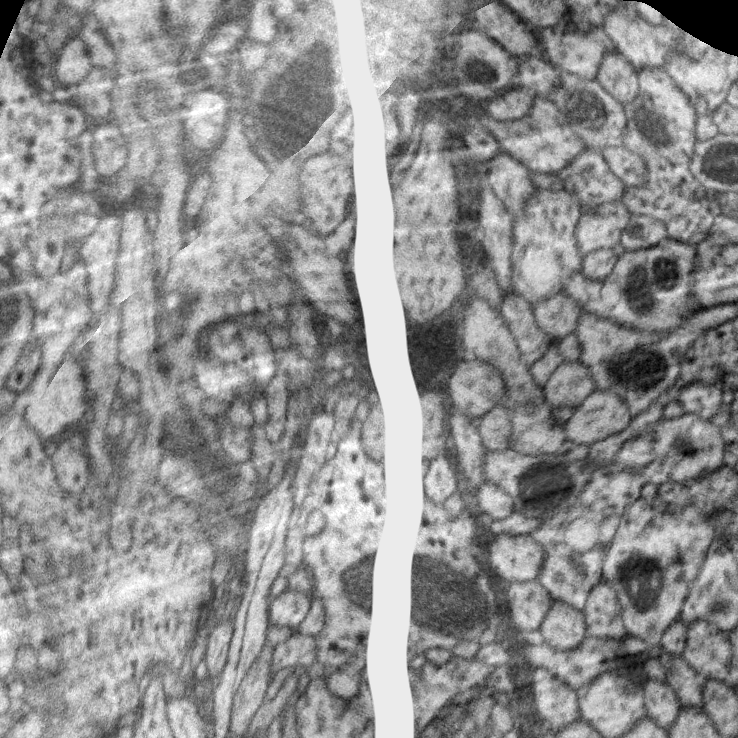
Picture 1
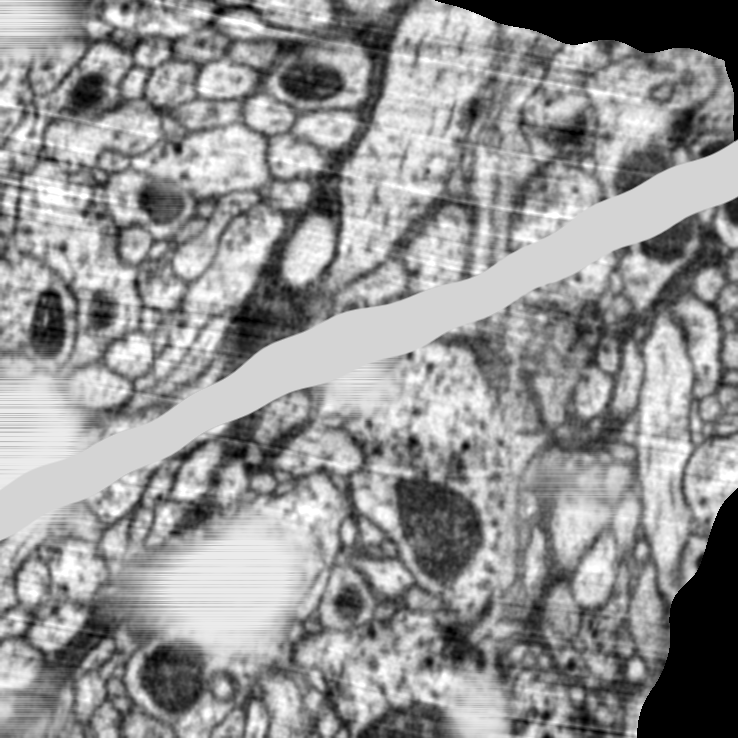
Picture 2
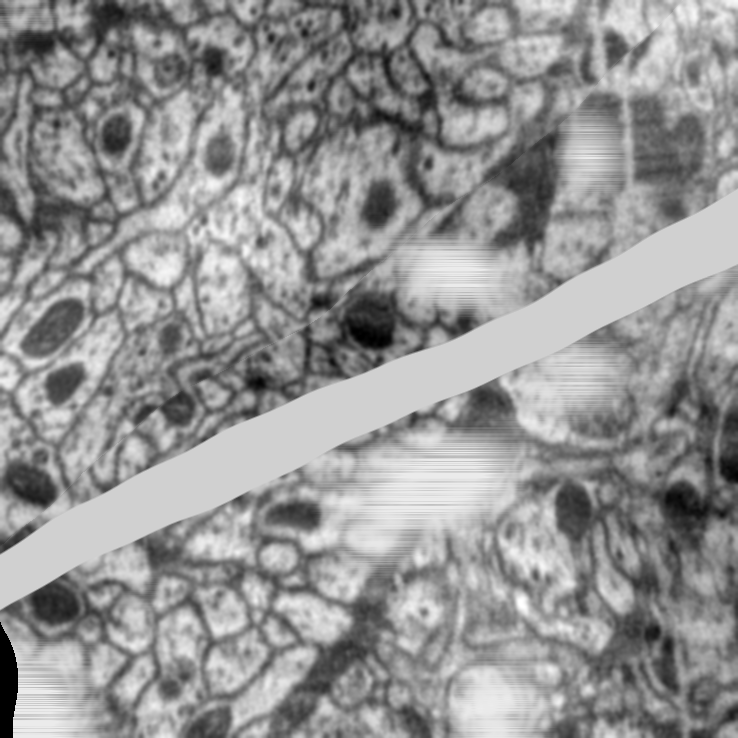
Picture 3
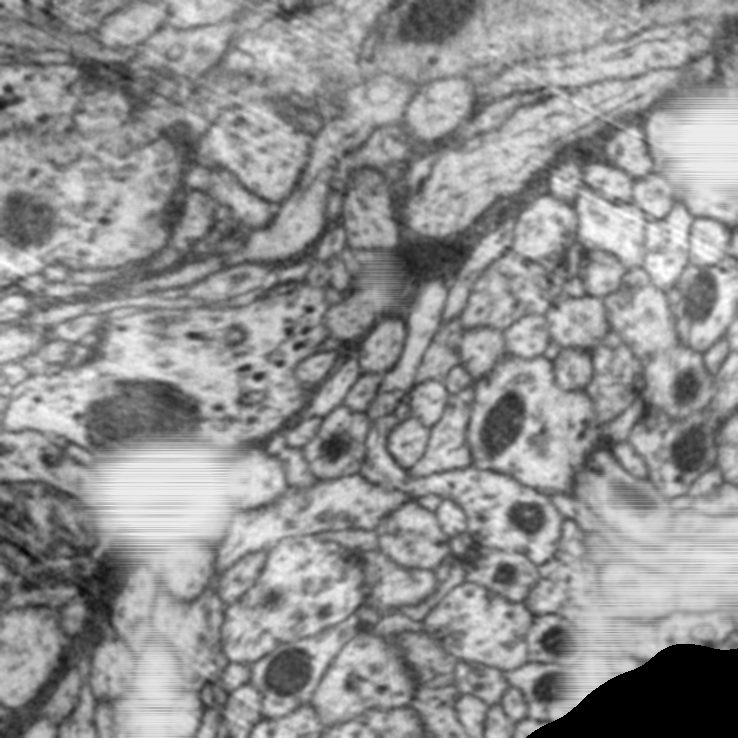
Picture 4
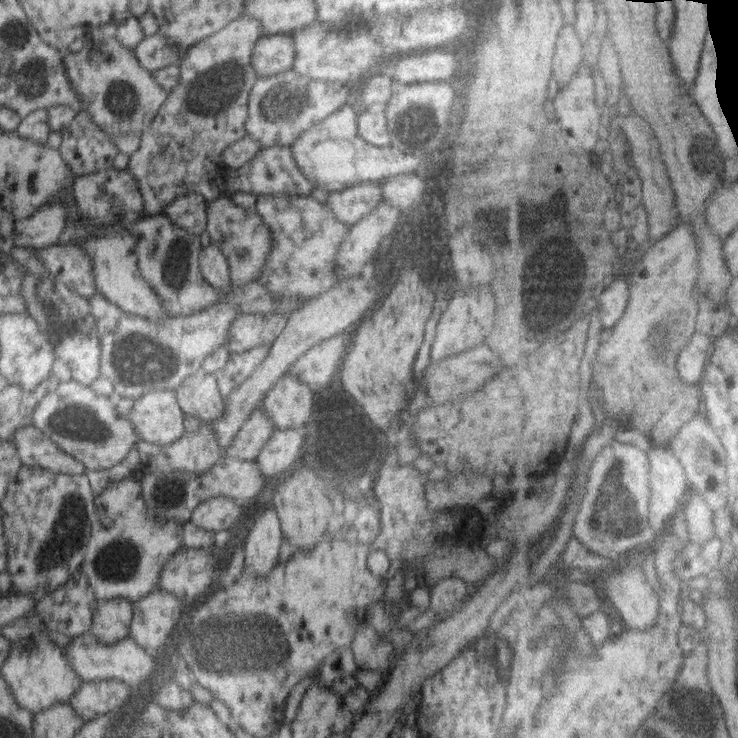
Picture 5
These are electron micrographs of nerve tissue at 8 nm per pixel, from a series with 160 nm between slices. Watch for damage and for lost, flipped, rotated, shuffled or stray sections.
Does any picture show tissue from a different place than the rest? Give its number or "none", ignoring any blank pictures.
none

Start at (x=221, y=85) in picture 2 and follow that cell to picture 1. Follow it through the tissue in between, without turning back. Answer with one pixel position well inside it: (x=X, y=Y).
(x=616, y=76)

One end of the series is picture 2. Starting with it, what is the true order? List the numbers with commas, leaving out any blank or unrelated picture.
2, 4, 1, 5, 3

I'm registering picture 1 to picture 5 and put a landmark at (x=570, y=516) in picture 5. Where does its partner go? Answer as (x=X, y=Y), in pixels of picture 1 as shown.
(x=133, y=350)

